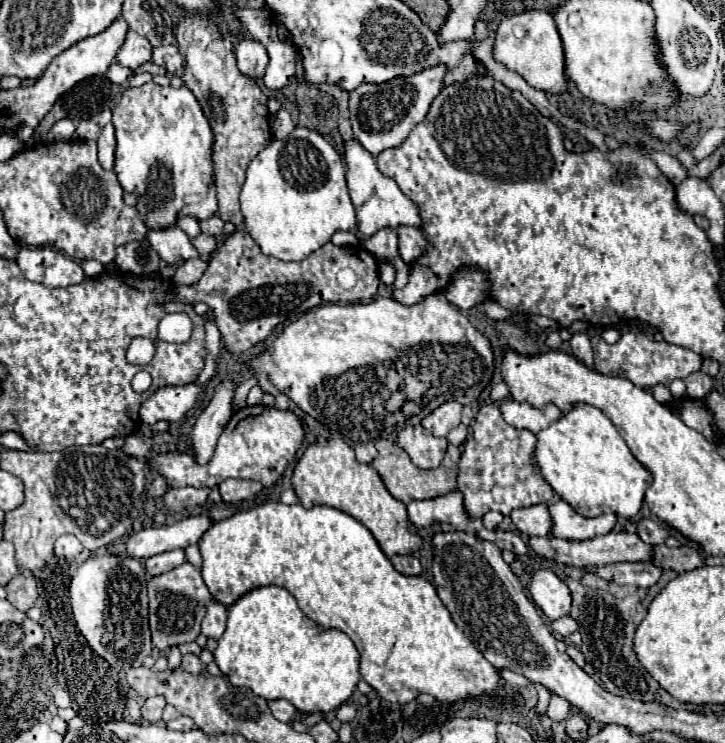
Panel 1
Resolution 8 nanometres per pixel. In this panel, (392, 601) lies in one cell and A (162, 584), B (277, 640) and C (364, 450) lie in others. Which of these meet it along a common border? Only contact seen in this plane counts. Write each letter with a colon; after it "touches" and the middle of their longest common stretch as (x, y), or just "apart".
A: touches (205, 584)
B: touches (309, 617)
C: apart

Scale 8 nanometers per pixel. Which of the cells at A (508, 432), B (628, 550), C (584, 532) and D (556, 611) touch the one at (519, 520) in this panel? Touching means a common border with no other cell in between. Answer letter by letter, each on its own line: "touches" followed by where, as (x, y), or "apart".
A: touches (527, 506)
B: touches (537, 536)
C: touches (549, 519)
D: apart

